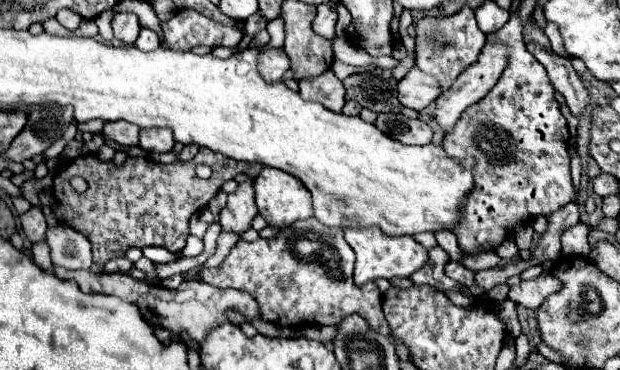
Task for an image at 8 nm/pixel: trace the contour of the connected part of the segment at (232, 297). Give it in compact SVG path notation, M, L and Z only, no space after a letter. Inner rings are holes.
M55 267L55 275L59 279L73 279L77 281L79 289L83 293L107 293L107 295L117 295L129 303L135 303L141 315L157 327L163 327L167 331L183 335L183 331L197 343L205 339L211 327L217 323L227 323L225 311L235 309L241 311L249 321L259 319L259 309L253 299L245 291L237 289L217 289L213 285L201 283L199 279L185 279L177 289L167 289L161 285L137 281L125 273L93 273L93 271L69 271L65 267Z

